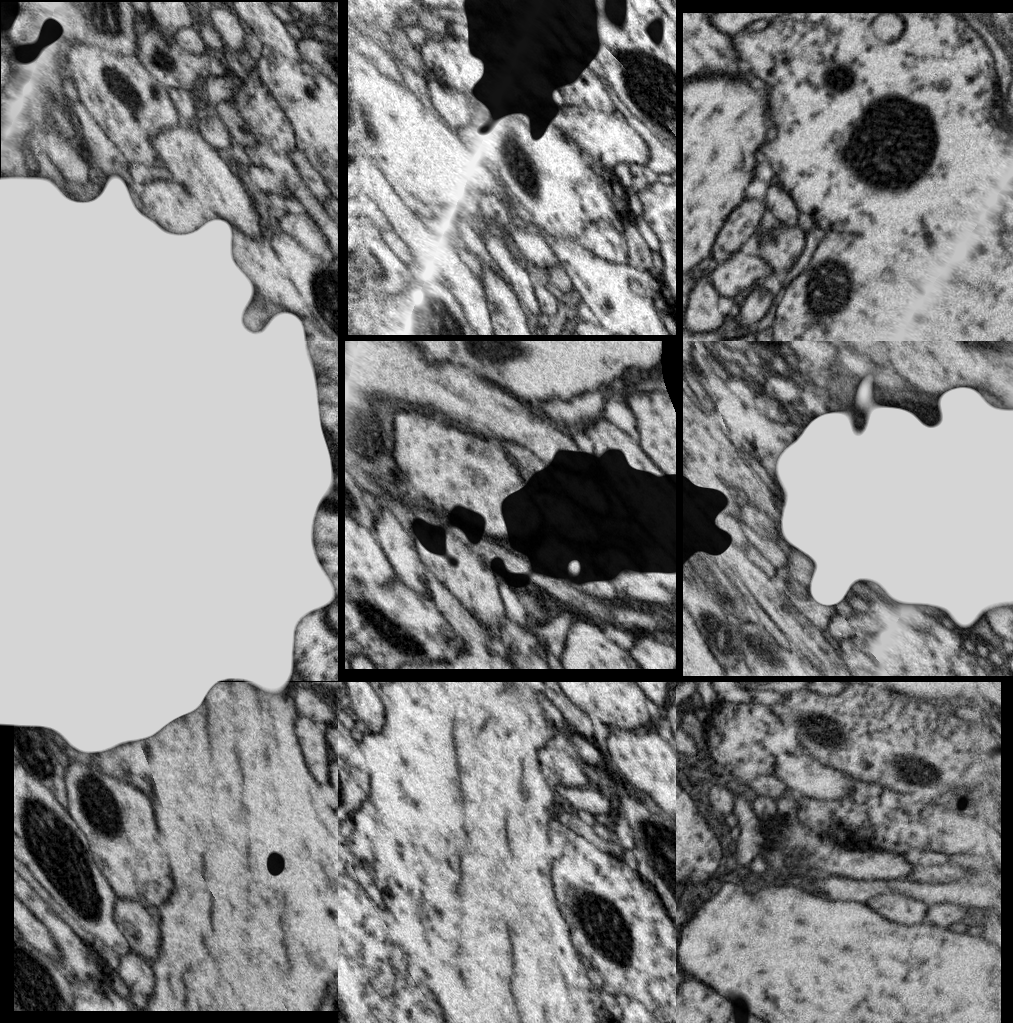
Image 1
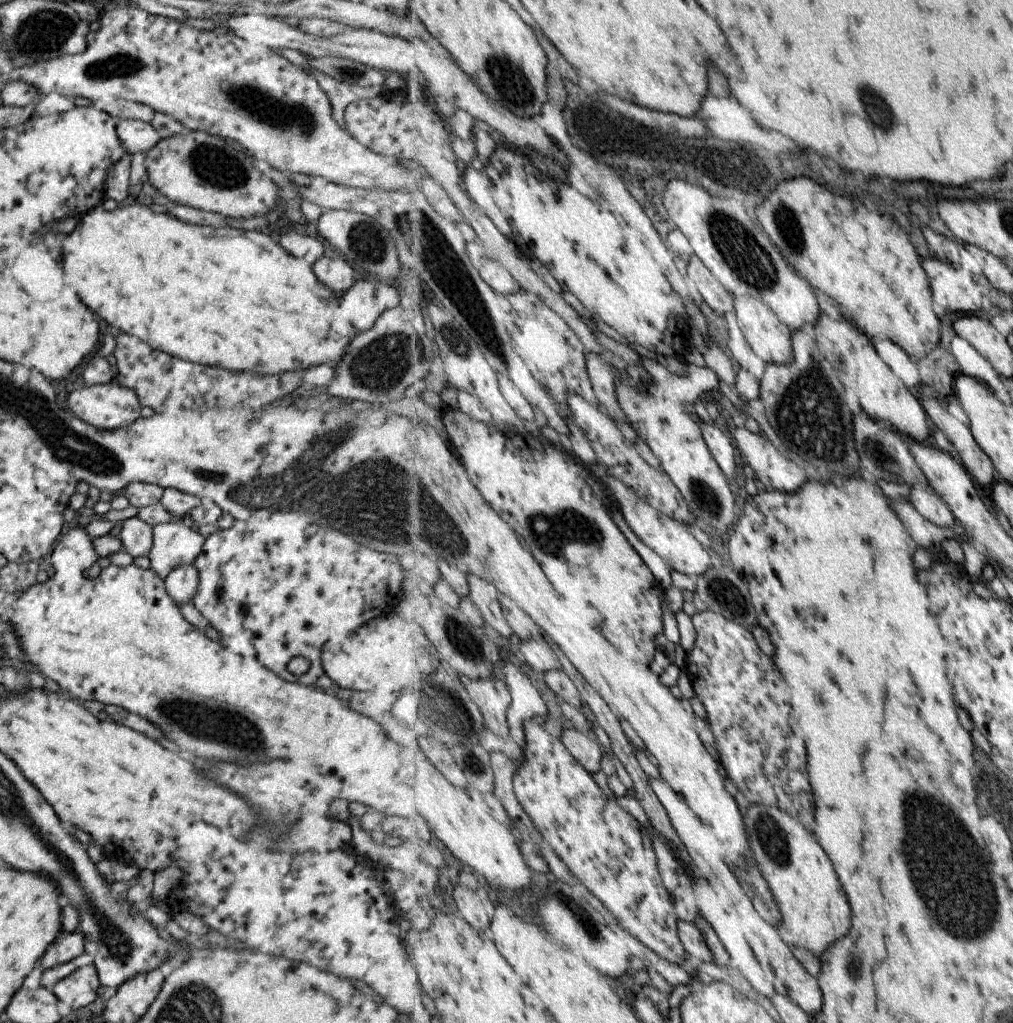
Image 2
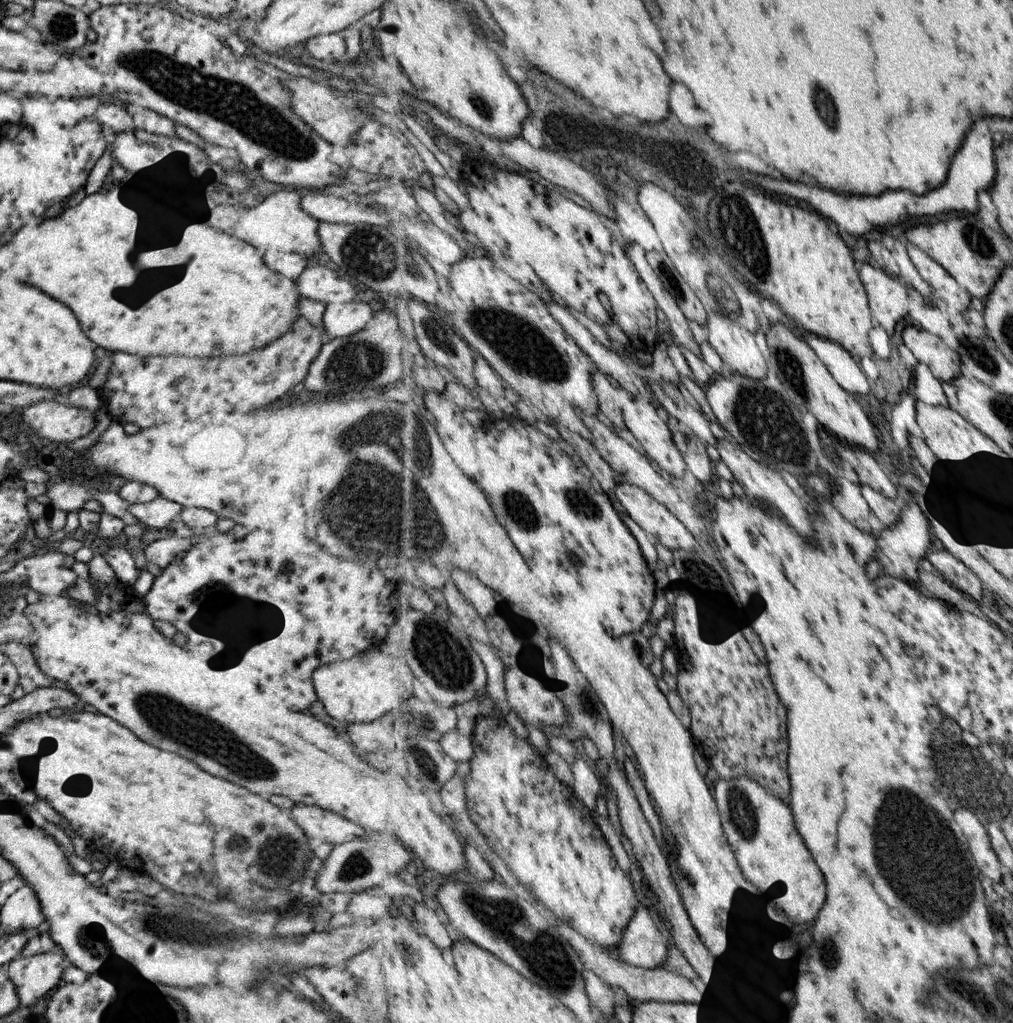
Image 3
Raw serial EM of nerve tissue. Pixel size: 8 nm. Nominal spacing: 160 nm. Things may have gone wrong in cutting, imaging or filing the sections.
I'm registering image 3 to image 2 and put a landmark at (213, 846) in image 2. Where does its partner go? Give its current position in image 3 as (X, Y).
(178, 837)

